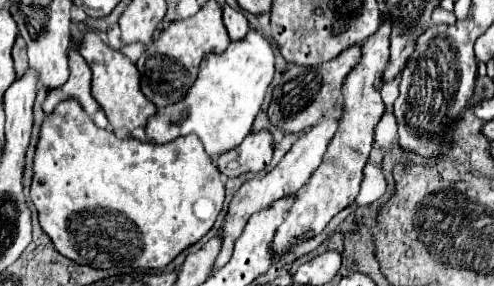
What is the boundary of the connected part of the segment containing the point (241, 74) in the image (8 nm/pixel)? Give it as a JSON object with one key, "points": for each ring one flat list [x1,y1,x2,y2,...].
{"points":[[248,31,242,41,234,41,222,55,206,55,200,65,198,81,186,93,184,101,158,109,146,123,146,135,150,143,168,143,176,137,194,133,204,143,210,157,222,155,244,141,252,129,252,121,264,101,266,89,274,77,274,47,266,39]]}

